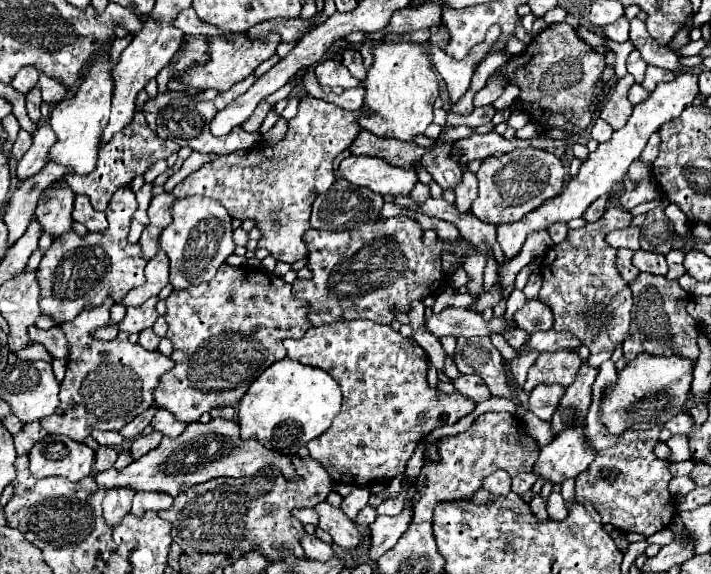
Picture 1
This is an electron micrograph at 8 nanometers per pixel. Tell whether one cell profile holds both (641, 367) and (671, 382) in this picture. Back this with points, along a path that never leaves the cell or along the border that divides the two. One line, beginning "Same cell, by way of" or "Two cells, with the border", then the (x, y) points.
Same cell, by way of (656, 368)

